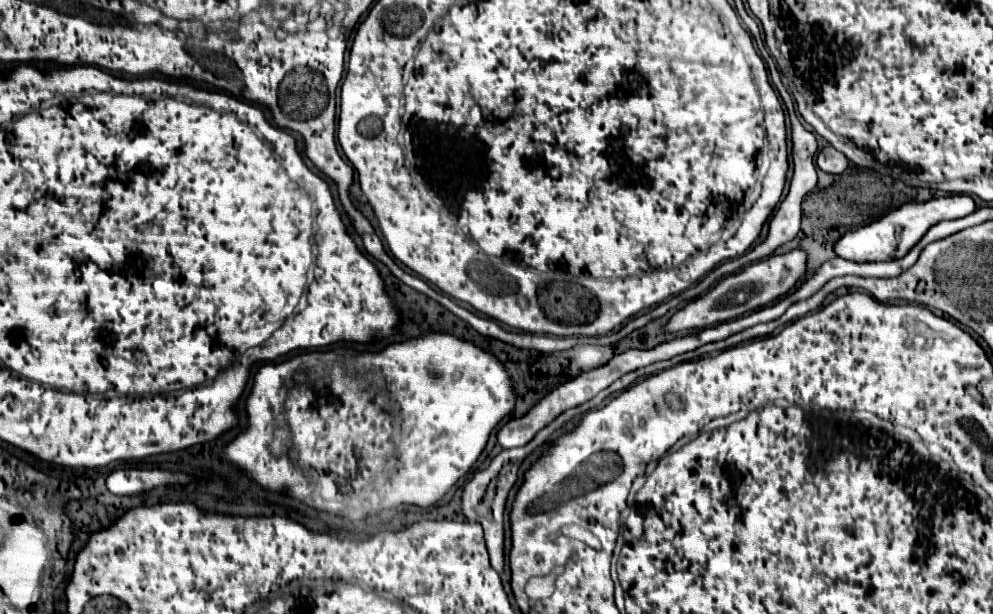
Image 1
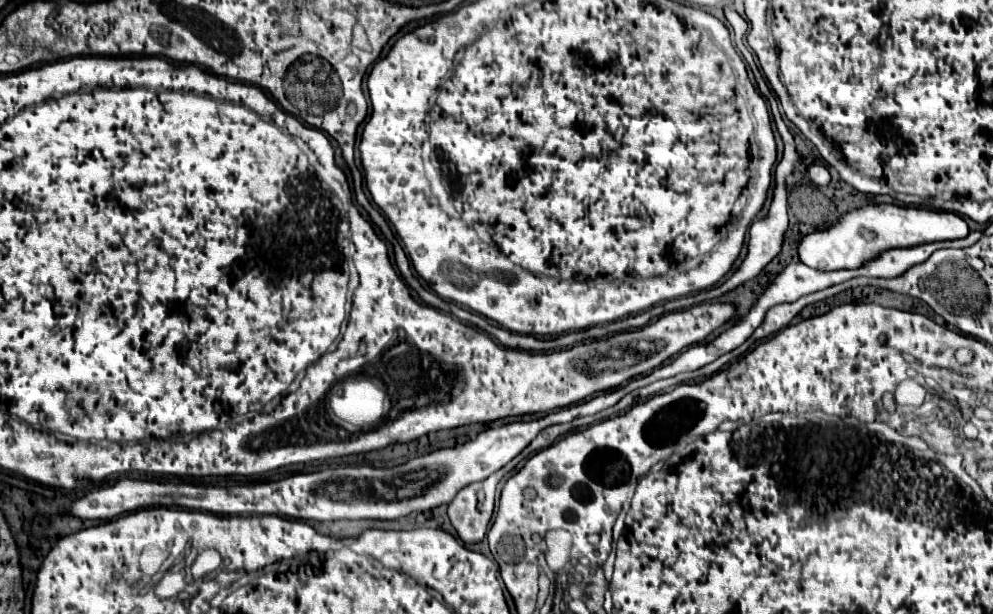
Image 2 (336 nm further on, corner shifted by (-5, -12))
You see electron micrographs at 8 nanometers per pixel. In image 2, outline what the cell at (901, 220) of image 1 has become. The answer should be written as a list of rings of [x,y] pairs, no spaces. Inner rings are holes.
[[[867,205],[847,213],[831,229],[815,231],[803,237],[799,243],[799,259],[801,263],[819,271],[859,269],[861,265],[865,265],[865,261],[873,261],[873,257],[885,253],[885,249],[917,247],[945,239],[963,239],[965,235],[969,235],[965,219],[951,211],[933,211],[933,209],[905,207],[905,205]],[[863,231],[873,231],[875,239],[861,237]]]

